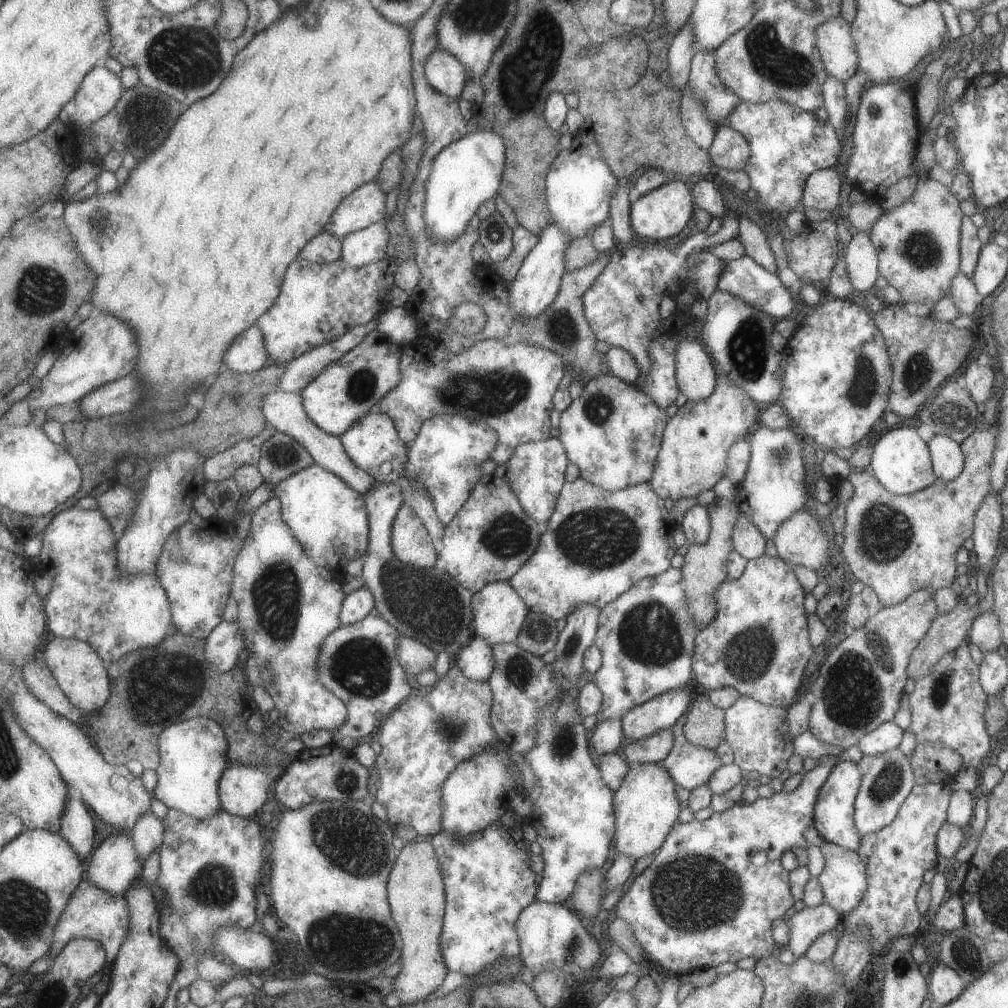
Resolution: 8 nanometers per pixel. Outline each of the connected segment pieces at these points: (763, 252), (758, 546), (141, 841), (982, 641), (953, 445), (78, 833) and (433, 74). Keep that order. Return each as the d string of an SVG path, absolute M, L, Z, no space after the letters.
M736 214L738 224L738 234L745 255L752 258L759 266L762 266L767 272L776 275L775 255L772 254L771 247L767 242L765 229L757 226L747 215Z
M743 513L738 514L731 533L731 540L733 550L746 561L756 559L765 552L766 538Z
M151 811L138 820L137 826L131 830L140 857L145 862L155 850L161 850L166 836L163 821Z
M985 611L977 615L968 630L968 642L975 644L981 654L996 652L1002 643L999 621L992 611Z
M934 435L926 445L936 478L943 482L957 478L964 467L964 456L960 451L960 443L943 435Z
M74 792L71 795L62 818L60 834L70 842L84 864L87 864L89 856L95 850L97 830L95 830L91 811L85 805L86 803L80 799L77 793Z
M441 48L426 58L426 77L438 93L454 99L461 96L465 82L469 80L466 66L454 54Z

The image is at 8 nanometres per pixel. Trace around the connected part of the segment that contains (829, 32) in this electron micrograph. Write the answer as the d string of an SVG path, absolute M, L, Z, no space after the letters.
M833 17L815 29L816 45L826 73L845 83L858 70L858 56L844 18Z

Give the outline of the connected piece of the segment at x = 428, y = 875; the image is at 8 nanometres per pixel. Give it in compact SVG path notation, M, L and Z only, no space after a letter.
M418 838L404 844L388 882L388 898L394 919L404 938L403 968L393 983L402 1005L413 1006L435 994L449 974L441 948L446 917L446 882L443 867L431 838Z

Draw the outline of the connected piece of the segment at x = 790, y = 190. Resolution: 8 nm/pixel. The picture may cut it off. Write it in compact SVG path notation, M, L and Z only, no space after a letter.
M742 101L727 116L725 123L740 132L750 146L747 162L742 166L750 188L769 210L778 211L782 216L803 210L802 192L806 178L816 170L835 166L837 158L845 151L845 140L826 119L783 101Z

